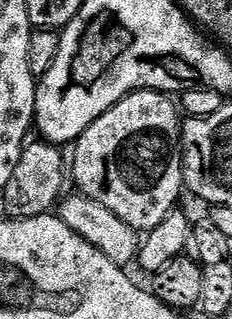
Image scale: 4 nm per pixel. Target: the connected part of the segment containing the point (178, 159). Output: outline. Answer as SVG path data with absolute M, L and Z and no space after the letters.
M138 89L121 99L105 115L101 115L80 135L75 149L75 185L82 196L109 207L117 219L129 227L150 231L176 208L179 192L184 192L183 151L181 148L181 113L168 94L153 89Z

